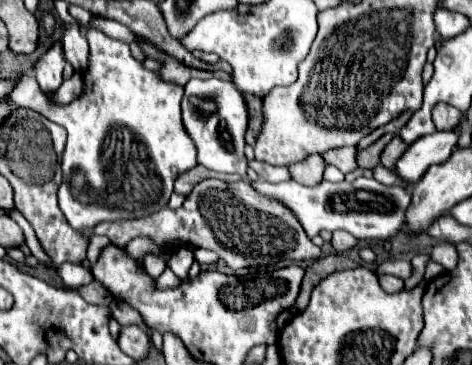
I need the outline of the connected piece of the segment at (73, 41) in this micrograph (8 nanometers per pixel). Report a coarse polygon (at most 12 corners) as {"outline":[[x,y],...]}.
{"outline":[[67,24],[63,38],[67,62],[75,72],[89,68],[89,42],[79,26]]}

